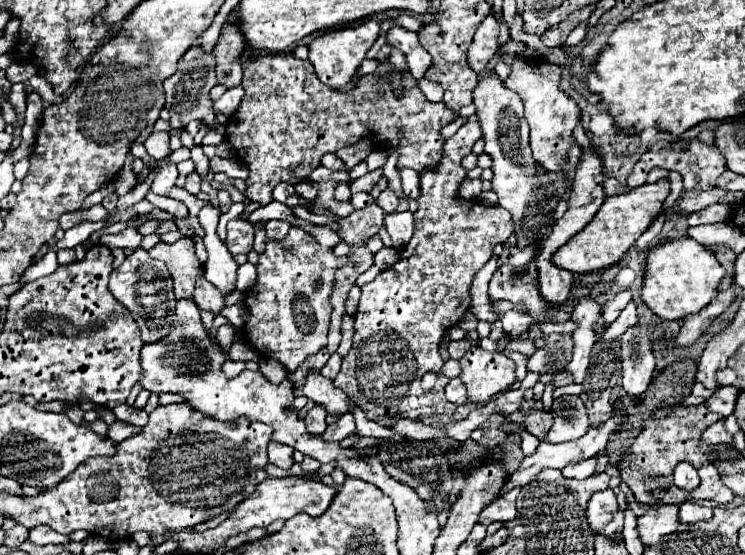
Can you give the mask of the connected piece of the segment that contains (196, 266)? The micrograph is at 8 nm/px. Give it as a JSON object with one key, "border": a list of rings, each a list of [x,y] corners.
{"border":[[[182,237],[180,241],[168,245],[158,243],[148,251],[152,259],[160,259],[166,263],[176,289],[176,299],[192,299],[194,285],[198,277],[202,277],[202,263],[194,253],[194,241],[190,237]]]}

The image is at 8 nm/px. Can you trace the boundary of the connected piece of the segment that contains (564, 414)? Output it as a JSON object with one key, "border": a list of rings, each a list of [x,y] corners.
{"border":[[[562,395],[554,399],[554,425],[546,435],[548,443],[564,443],[582,437],[588,431],[586,407],[576,395]]]}

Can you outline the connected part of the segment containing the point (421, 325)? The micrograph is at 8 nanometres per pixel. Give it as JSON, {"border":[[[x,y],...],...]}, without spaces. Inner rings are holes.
{"border":[[[476,117],[468,119],[454,137],[450,137],[444,145],[442,163],[432,169],[424,171],[420,177],[422,195],[418,199],[418,211],[414,213],[414,235],[410,243],[400,251],[400,261],[386,271],[380,271],[378,277],[362,287],[362,297],[358,311],[354,315],[356,331],[354,331],[354,345],[352,351],[342,359],[342,369],[334,379],[334,385],[342,389],[358,407],[366,413],[370,421],[376,421],[382,427],[392,427],[396,419],[422,419],[432,415],[454,415],[456,405],[446,401],[444,387],[448,385],[448,377],[442,373],[442,357],[438,353],[438,345],[444,333],[454,327],[470,307],[470,285],[474,275],[480,267],[488,263],[492,257],[492,249],[498,243],[506,243],[508,237],[514,233],[514,225],[510,213],[500,205],[482,205],[478,201],[466,201],[458,197],[458,187],[466,177],[464,167],[460,165],[462,159],[472,151],[474,143],[480,139],[480,125]],[[434,371],[438,377],[438,385],[434,391],[424,391],[420,381],[426,373]]]}

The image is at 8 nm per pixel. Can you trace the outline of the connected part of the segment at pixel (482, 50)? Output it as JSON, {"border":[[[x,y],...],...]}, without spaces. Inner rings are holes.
{"border":[[[488,15],[482,25],[478,27],[474,41],[468,49],[468,61],[470,67],[476,73],[482,73],[482,69],[488,65],[488,61],[492,59],[492,55],[496,53],[496,39],[498,39],[498,19],[492,15]]]}

